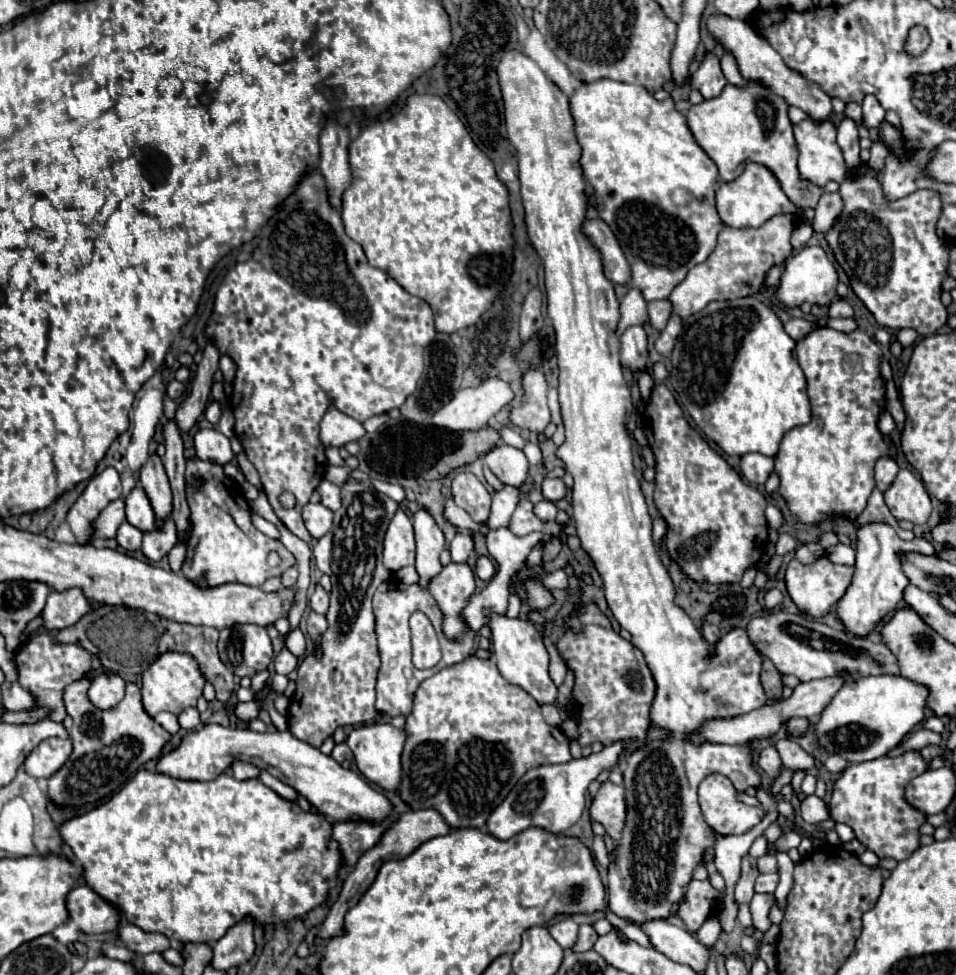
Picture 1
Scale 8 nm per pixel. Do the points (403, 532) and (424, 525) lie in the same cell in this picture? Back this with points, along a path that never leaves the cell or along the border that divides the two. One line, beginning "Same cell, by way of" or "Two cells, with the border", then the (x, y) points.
Two cells, with the border (411, 514), (414, 528), (414, 539), (416, 542), (415, 565)

